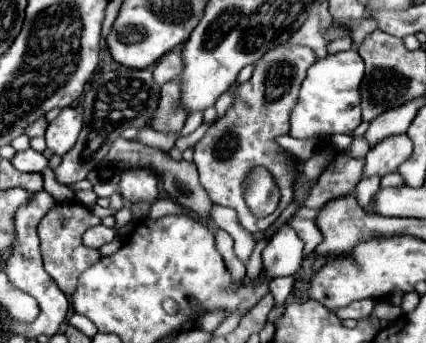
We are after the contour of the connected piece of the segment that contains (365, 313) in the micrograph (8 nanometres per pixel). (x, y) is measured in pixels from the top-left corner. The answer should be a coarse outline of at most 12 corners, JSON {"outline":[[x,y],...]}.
{"outline":[[372,298],[335,310],[338,318],[364,320],[374,308]]}

